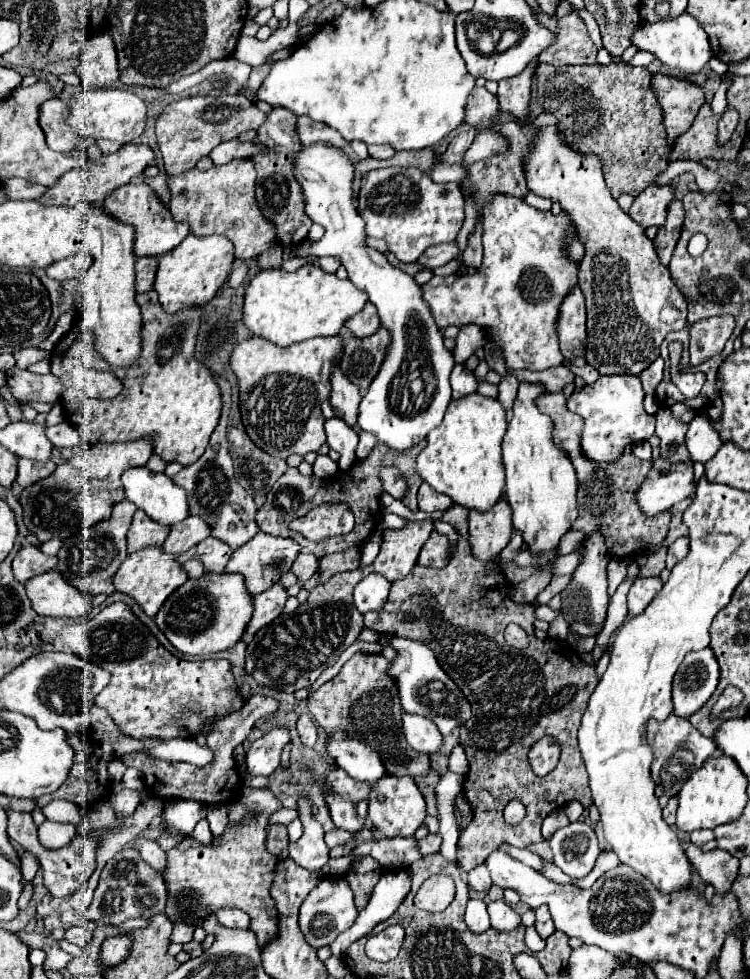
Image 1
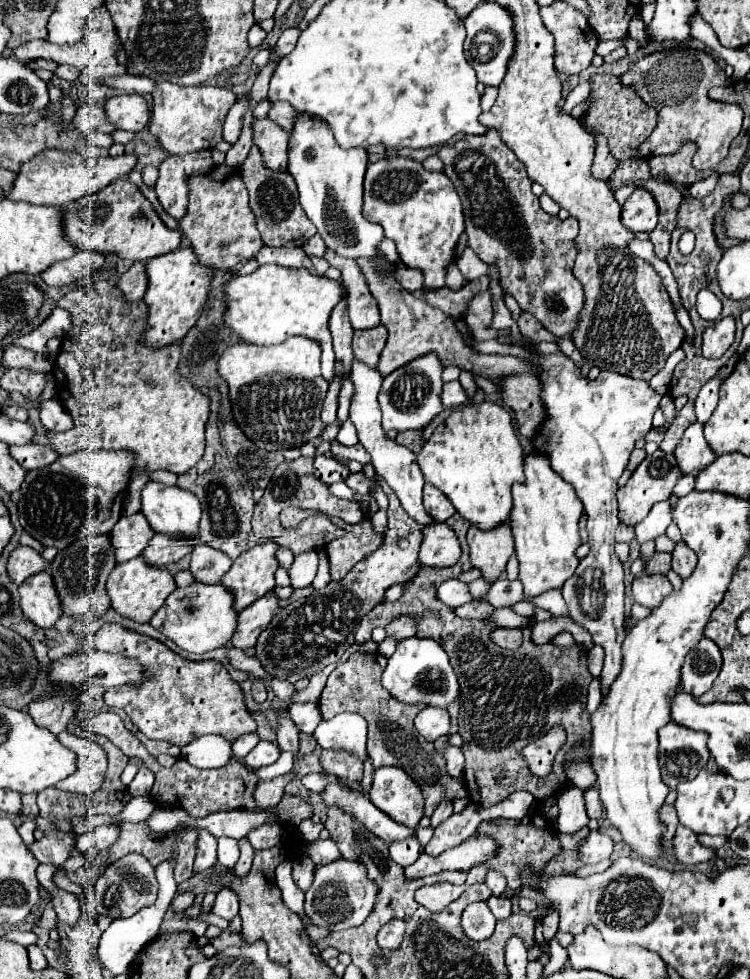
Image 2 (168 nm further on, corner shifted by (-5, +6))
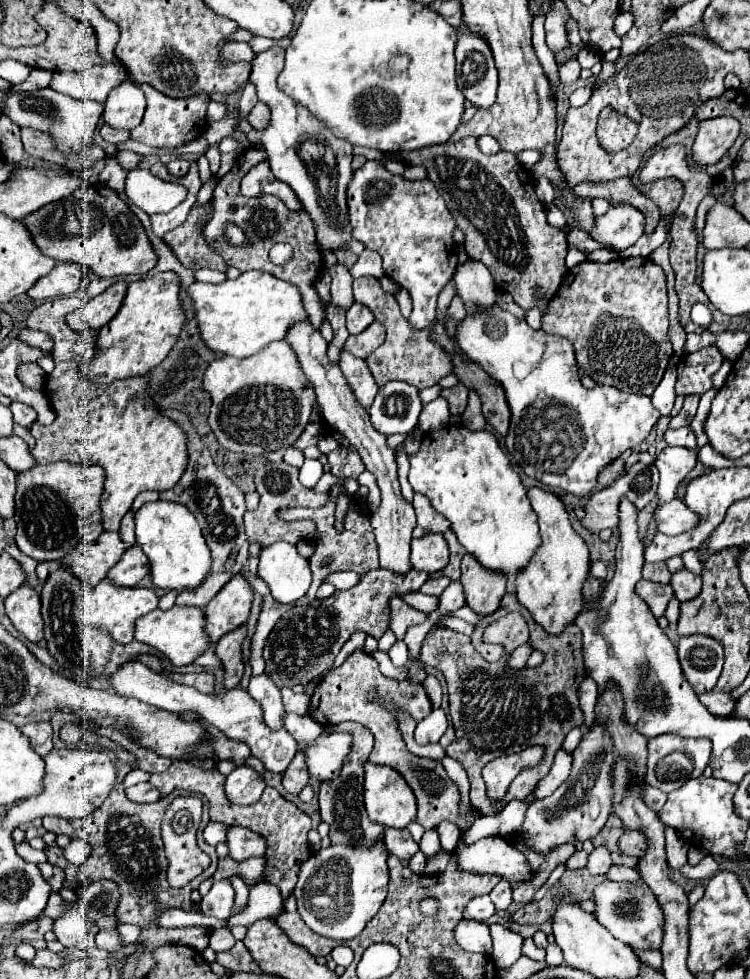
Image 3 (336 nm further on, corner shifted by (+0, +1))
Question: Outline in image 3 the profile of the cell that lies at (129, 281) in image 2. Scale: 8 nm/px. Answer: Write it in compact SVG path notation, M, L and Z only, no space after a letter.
M118 281L118 283L110 285L104 293L90 299L84 307L70 313L68 315L68 325L74 331L82 331L84 327L90 327L90 329L104 327L120 311L120 307L124 303L124 297L126 297L126 289L128 289L128 285L124 281Z

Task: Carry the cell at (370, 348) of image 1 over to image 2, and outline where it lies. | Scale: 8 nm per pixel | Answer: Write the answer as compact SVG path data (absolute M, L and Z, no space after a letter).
M379 324L371 330L355 330L355 334L353 334L353 354L355 354L357 360L375 368L385 342L387 342L387 328L383 324Z

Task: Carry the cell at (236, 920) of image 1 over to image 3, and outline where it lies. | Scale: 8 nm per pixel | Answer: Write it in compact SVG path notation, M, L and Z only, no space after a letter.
M216 881L206 897L200 901L200 909L204 915L212 915L216 919L228 919L234 907L234 889L230 881Z

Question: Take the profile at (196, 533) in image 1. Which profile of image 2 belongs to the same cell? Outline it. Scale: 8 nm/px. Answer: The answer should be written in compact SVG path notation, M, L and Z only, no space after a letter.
M157 534L151 538L151 542L147 544L147 548L141 552L141 558L149 564L149 566L167 566L171 562L177 562L179 558L187 556L191 550L187 550L187 546L179 546L179 542L171 542L169 538L159 538Z

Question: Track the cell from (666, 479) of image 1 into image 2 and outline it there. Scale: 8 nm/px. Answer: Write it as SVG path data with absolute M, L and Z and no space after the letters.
M655 450L651 456L645 456L645 460L635 468L631 478L627 480L627 484L617 490L619 522L627 524L627 526L637 526L649 514L649 510L655 502L669 498L669 494L679 478L681 478L681 474L679 474L679 468L675 466L675 458L671 458L671 454L665 456L661 450Z

